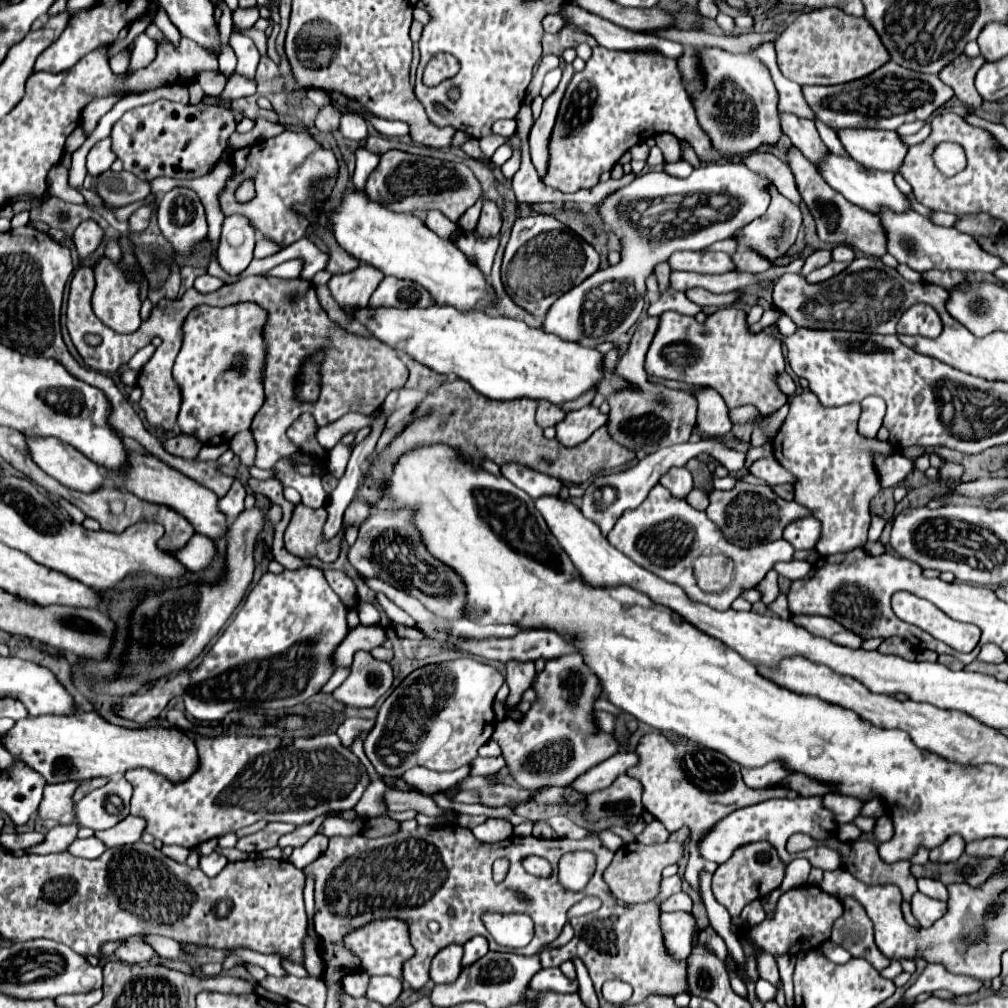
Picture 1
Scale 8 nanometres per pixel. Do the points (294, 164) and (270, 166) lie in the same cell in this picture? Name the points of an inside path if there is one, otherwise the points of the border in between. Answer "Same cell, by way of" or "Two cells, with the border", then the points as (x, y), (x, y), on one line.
Same cell, by way of (277, 159)

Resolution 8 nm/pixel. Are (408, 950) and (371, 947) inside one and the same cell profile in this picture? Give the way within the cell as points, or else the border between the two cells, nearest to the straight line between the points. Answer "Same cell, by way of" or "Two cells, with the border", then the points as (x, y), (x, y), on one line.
Same cell, by way of (394, 947), (373, 949)

